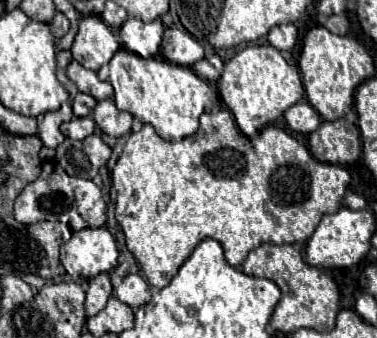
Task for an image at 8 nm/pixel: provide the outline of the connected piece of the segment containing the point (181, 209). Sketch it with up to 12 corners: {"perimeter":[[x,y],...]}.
{"perimeter":[[228,109],[130,133],[116,221],[166,287],[202,239],[240,269],[304,243],[350,173]]}

